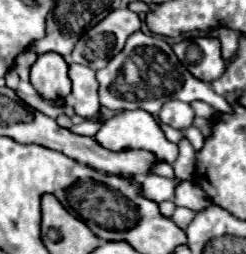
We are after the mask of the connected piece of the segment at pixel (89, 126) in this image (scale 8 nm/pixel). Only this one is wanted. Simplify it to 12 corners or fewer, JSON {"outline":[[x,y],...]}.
{"outline":[[97,118],[73,126],[75,134],[95,136],[95,130],[103,126]]}

